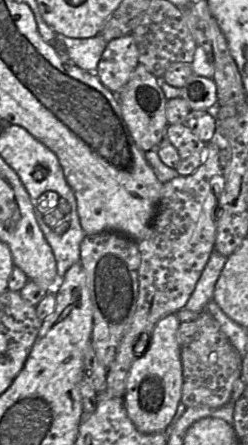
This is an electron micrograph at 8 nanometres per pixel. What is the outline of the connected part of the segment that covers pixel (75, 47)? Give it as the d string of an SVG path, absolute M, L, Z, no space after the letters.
M57 35L57 40L62 44L67 57L75 66L95 73L107 45L107 42L99 35L92 38L68 38Z

